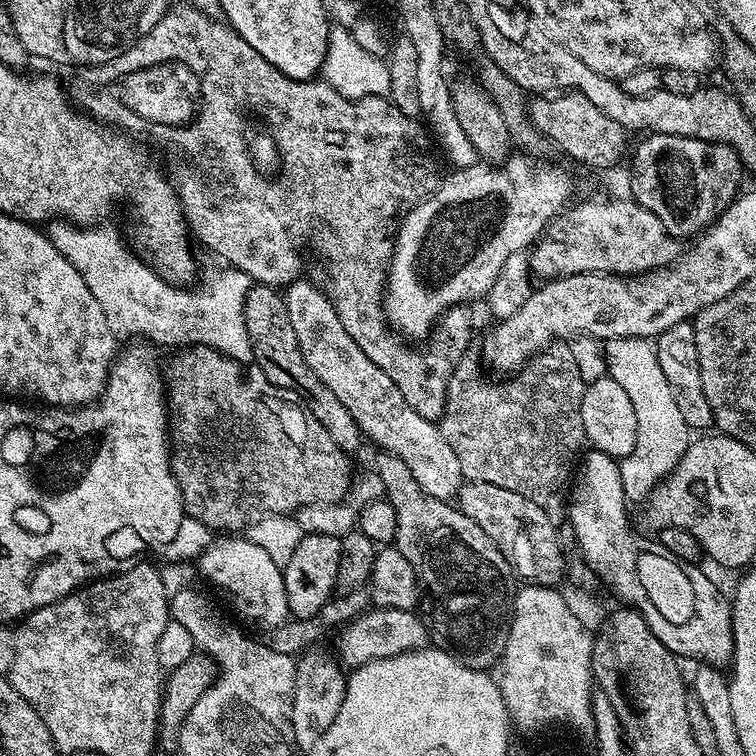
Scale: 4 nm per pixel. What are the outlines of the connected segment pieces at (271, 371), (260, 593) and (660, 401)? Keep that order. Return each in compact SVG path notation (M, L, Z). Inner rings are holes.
M253 283L244 299L244 317L246 318L246 334L250 334L252 358L260 367L262 374L274 382L282 390L290 390L301 401L309 417L340 449L355 454L360 448L362 433L360 427L350 418L350 410L338 402L337 396L331 392L330 386L306 366L306 358L302 358L302 350L298 346L298 338L294 338L294 326L290 326L290 314L286 314L286 302L283 295L273 285Z
M228 534L225 536L228 536L225 538L225 540L220 540L220 538L213 539L212 543L200 553L198 557L198 563L200 563L200 568L198 564L199 575L201 572L201 574L204 575L214 587L221 588L221 590L228 595L228 600L230 603L232 603L233 610L236 611L242 619L249 620L254 627L264 628L263 630L271 630L273 628L277 628L278 626L282 626L282 622L289 619L290 613L288 611L288 603L286 602L286 586L284 585L284 574L281 565L276 564L274 562L274 558L270 558L270 554L266 554L266 550L262 550L262 546L258 546L253 542L253 540L247 539L240 534Z
M643 337L605 341L604 354L607 375L618 382L632 401L636 413L635 448L619 461L622 490L632 492L632 471L670 474L692 441L692 430L678 409L676 395L658 364L655 347Z

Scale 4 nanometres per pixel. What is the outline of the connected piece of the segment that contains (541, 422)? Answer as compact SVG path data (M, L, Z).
M557 342L545 348L519 372L501 379L504 380L501 384L467 380L462 372L457 370L452 373L444 415L440 417L438 427L442 438L446 438L446 442L450 442L450 447L454 449L465 481L490 482L494 486L502 486L502 490L514 490L514 494L530 498L534 506L542 506L546 518L550 518L552 524L559 526L565 523L570 473L577 463L580 443L584 444L586 440L582 424L582 400L586 383L578 372L569 345Z

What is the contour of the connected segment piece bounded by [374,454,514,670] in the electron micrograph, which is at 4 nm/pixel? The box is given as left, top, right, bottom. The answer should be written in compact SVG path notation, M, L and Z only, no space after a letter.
M387 454L381 457L374 464L374 470L382 478L384 496L392 503L397 514L398 528L394 547L402 554L402 558L406 558L406 562L410 562L410 566L414 566L416 581L420 583L418 612L428 629L431 643L452 653L456 659L471 668L488 670L491 669L491 664L499 665L512 625L514 573L508 565L508 559L500 553L486 530L482 530L482 526L474 522L474 518L460 511L455 503L426 494L426 490L422 490L422 486L414 482L414 474L410 474L410 469L406 462L402 462L402 458Z

